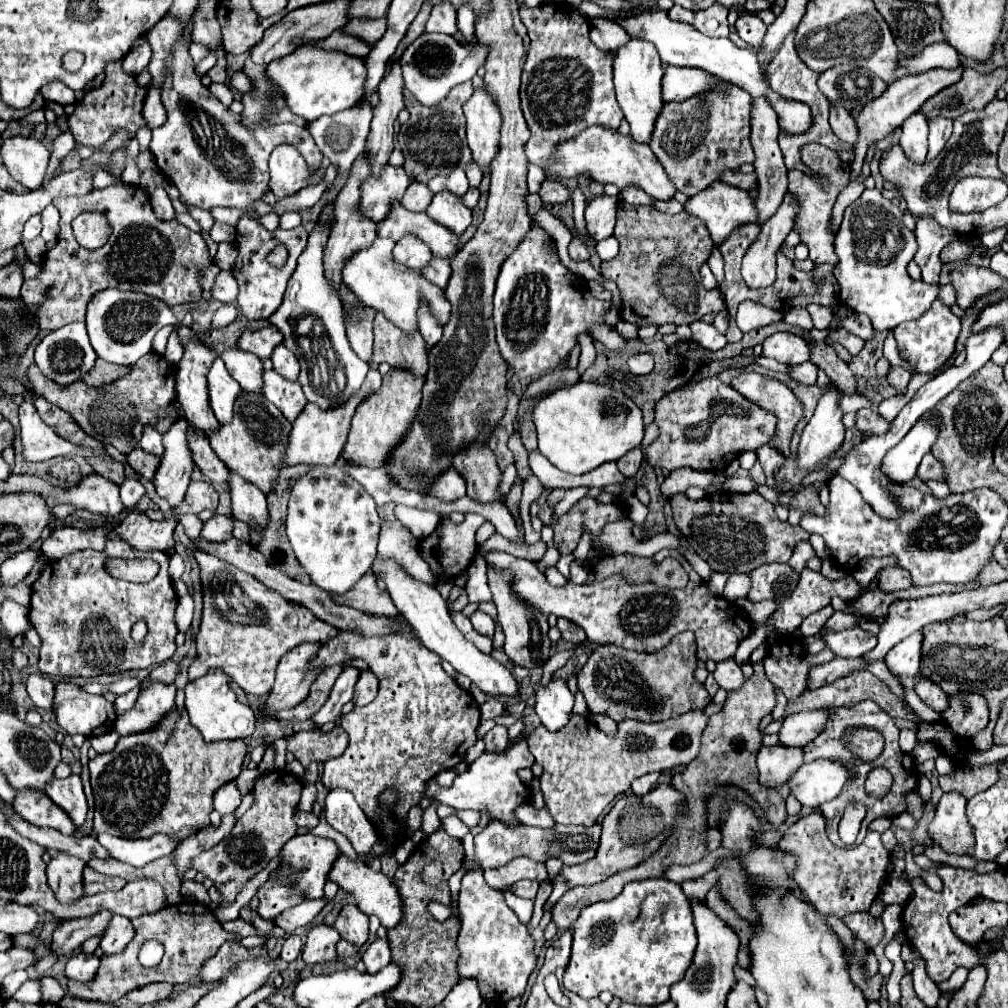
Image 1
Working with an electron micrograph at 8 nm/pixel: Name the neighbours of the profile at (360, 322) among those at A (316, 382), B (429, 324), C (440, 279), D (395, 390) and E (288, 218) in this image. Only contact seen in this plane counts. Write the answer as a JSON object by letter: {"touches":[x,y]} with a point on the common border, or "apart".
{"A":{"touches":[345,330]},"B":"apart","C":"apart","D":"apart","E":"apart"}

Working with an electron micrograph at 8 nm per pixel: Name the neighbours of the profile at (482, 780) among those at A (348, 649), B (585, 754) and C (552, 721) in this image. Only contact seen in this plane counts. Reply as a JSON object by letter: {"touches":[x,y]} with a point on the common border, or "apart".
{"A":{"touches":[425,785]},"B":{"touches":[530,750]},"C":"apart"}

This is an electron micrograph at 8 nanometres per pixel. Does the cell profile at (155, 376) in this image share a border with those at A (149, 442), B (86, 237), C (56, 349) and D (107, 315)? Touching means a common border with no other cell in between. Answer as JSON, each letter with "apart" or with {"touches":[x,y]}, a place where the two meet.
{"A":{"touches":[151,424]},"B":"apart","C":{"touches":[53,379]},"D":{"touches":[141,357]}}

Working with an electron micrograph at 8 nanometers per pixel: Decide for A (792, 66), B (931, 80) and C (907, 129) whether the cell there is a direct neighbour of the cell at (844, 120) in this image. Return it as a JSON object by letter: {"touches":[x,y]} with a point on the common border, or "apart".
{"A":{"touches":[833,131]},"B":{"touches":[858,131]},"C":"apart"}

